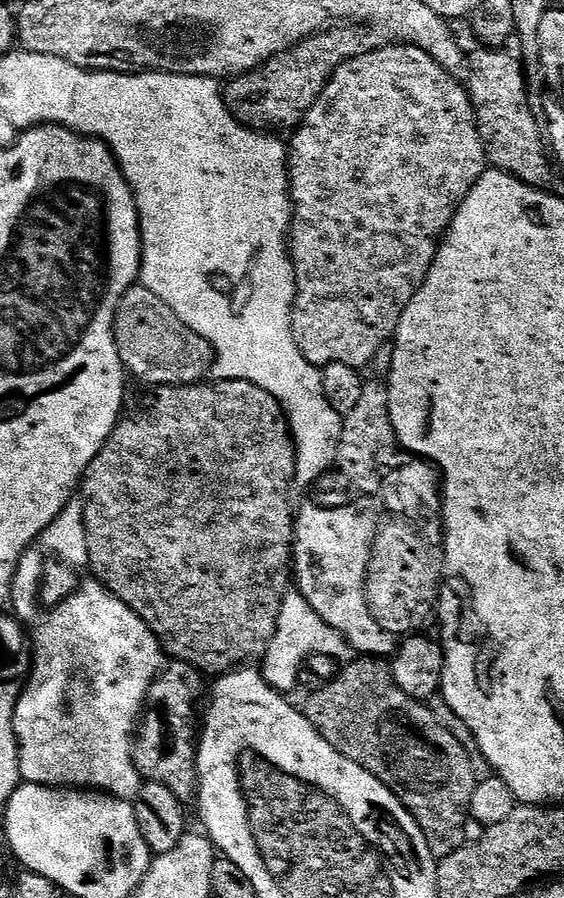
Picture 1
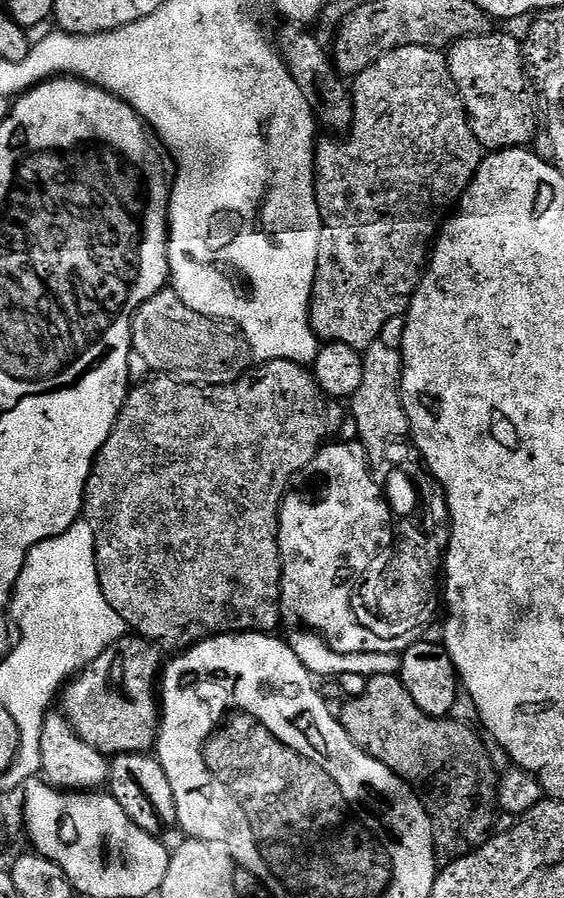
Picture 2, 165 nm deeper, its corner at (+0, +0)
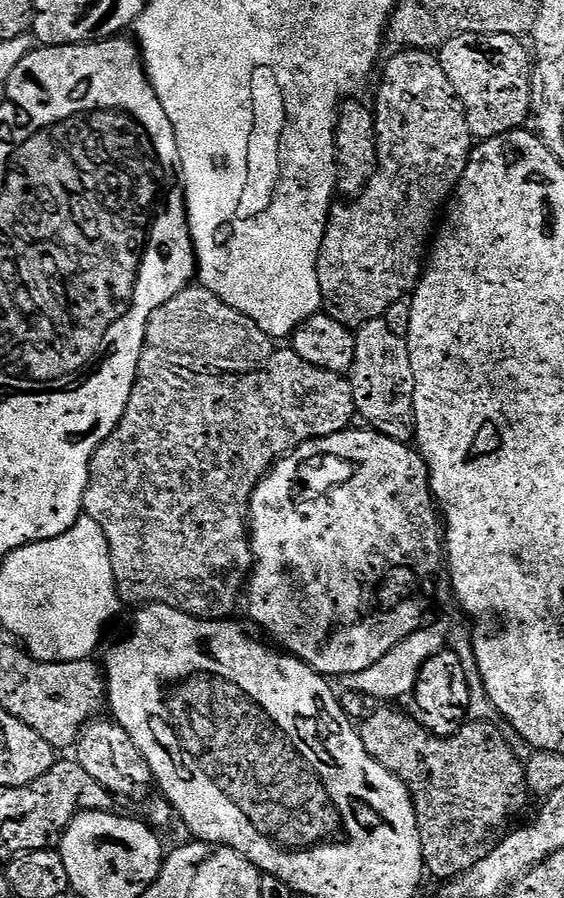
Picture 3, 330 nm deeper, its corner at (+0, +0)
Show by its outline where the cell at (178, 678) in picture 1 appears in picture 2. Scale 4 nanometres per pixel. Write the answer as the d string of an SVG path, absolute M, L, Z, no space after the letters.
M135 634L123 636L119 644L110 646L94 662L90 662L63 689L64 716L73 728L75 739L87 748L98 750L105 757L121 756L127 752L151 753L156 747L156 734L160 731L157 680L162 672L161 649L151 640Z

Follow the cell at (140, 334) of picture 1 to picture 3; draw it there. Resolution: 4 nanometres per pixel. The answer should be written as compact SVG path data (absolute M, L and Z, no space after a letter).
M189 286L180 292L170 302L158 306L148 319L144 338L149 349L161 352L164 356L177 356L188 368L201 368L201 373L243 374L254 372L264 367L274 351L272 337L265 334L254 321L234 310L228 304L223 304L214 293L208 292L203 286Z

